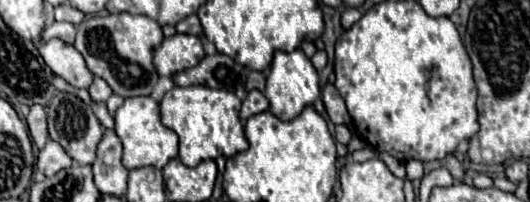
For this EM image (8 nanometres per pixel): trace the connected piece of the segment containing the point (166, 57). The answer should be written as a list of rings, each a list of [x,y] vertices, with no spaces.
[[[174,34],[172,38],[164,38],[156,50],[154,66],[160,76],[172,76],[180,70],[196,66],[204,56],[206,54],[200,36]]]

